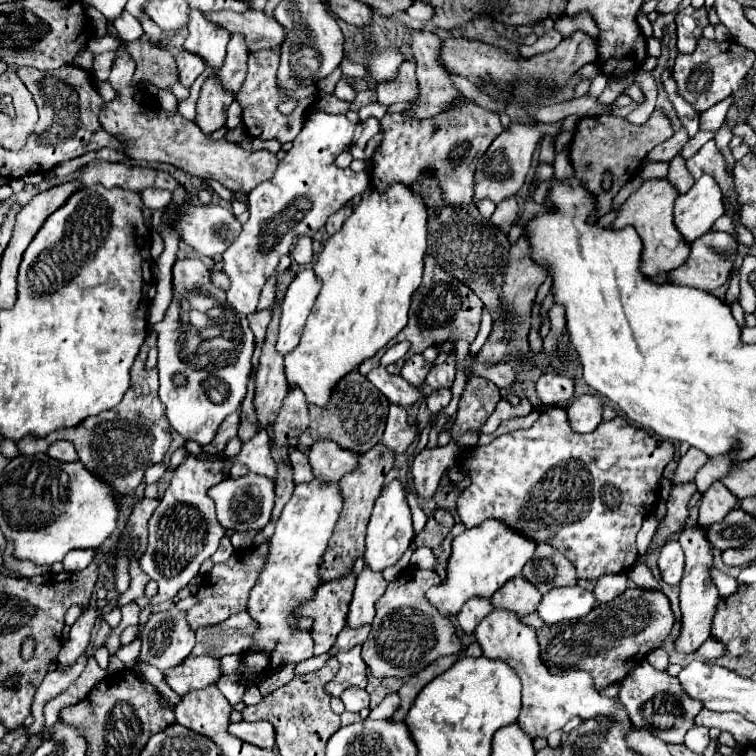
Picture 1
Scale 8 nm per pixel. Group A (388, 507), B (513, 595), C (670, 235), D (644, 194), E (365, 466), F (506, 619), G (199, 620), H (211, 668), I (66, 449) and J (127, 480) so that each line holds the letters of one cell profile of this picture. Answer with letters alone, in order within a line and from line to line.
A
B
C D
E
F
G
H
I
J

